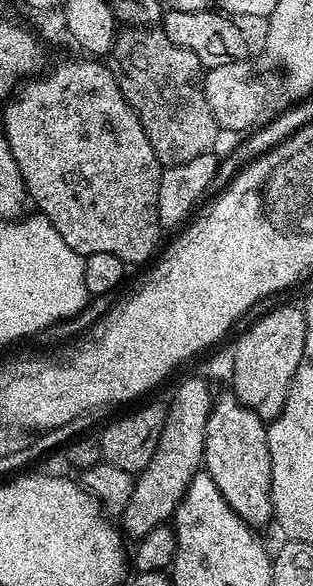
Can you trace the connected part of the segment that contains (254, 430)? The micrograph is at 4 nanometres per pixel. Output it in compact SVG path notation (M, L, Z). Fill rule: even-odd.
M226 392L222 398L220 395L209 414L203 470L215 480L223 500L249 527L259 528L274 521L269 432L266 423L232 392Z

